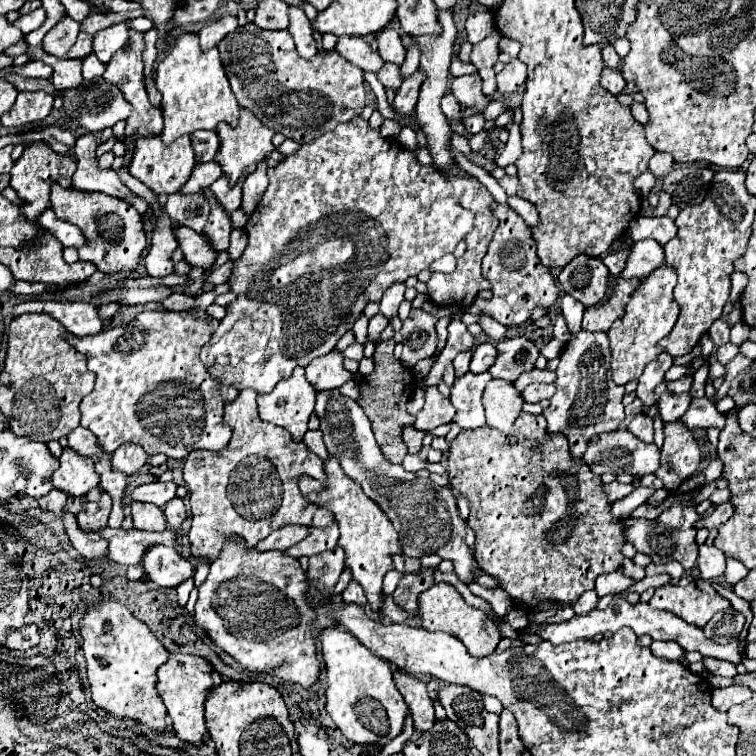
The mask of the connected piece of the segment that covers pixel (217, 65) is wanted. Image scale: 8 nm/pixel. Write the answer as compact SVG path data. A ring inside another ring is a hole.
M183 33L165 53L165 59L157 65L157 89L161 91L161 111L165 119L163 143L169 145L181 135L191 135L197 129L215 131L217 123L225 121L231 127L239 123L239 103L229 87L223 63L219 59L217 47L203 53L199 49L199 39L193 33Z

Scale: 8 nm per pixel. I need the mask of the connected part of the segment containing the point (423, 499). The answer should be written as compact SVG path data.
M337 389L319 391L315 413L321 419L323 441L331 457L335 457L349 479L361 485L365 495L375 501L383 513L391 519L399 533L403 553L409 557L439 555L451 559L455 573L463 583L473 581L473 567L477 565L471 549L465 543L465 521L457 513L457 501L451 487L439 487L431 479L421 479L415 473L405 471L401 465L389 463L371 431L371 423L357 401L341 395Z

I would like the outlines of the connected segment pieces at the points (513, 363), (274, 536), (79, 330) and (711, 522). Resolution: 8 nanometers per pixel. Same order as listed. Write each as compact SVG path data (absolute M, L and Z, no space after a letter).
M525 337L501 339L497 343L495 365L489 369L489 373L497 379L515 381L521 373L533 369L537 355L539 349L535 347L535 343L527 341Z
M281 527L281 529L273 531L267 539L259 541L259 545L255 549L259 553L263 553L263 551L285 551L291 545L305 539L305 535L309 535L309 527Z
M27 301L13 308L16 316L24 313L47 313L57 319L73 335L93 335L99 333L101 319L97 317L97 307L91 303L59 303L59 301Z
M726 502L717 506L713 511L713 515L709 517L701 517L701 521L697 521L697 529L707 527L707 529L717 529L721 527L731 515L734 513L734 507L731 503Z

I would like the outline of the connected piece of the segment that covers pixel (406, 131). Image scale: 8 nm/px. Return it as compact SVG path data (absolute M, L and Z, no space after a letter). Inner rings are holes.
M401 127L401 133L399 133L399 141L401 145L405 145L409 151L417 153L419 151L419 143L417 143L417 137L415 137L415 131L411 127Z

